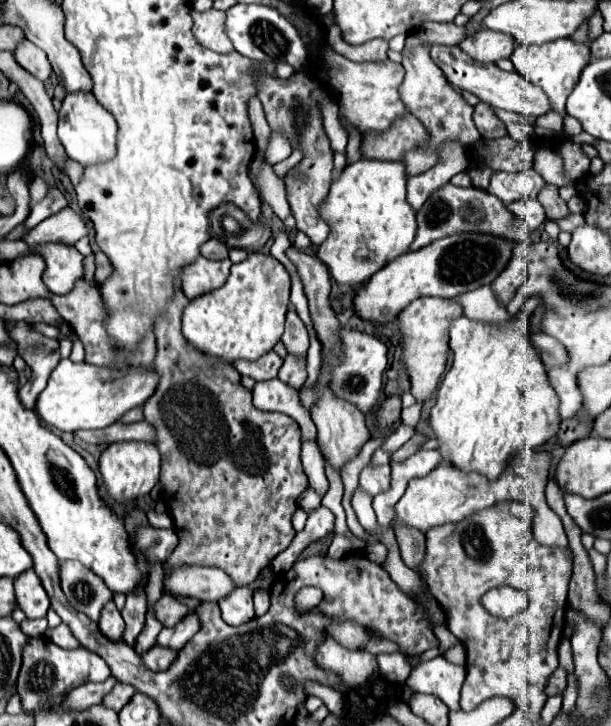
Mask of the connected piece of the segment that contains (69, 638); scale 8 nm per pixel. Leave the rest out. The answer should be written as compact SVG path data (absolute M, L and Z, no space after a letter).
M59 624L57 628L49 628L45 632L45 636L47 636L47 640L51 640L53 644L57 644L59 648L65 648L65 650L73 650L79 646L77 638L71 634L67 624Z

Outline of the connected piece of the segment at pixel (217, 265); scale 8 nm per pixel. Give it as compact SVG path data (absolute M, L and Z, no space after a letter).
M199 256L195 262L183 266L179 270L179 280L181 288L187 298L191 296L201 296L203 292L219 288L227 276L229 276L231 260L209 260L205 256Z

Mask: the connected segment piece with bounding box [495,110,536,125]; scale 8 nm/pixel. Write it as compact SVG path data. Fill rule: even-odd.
M495 110L495 114L503 120L503 122L527 122L527 124L533 124L536 121L536 118L523 118L515 112L507 112L507 110Z

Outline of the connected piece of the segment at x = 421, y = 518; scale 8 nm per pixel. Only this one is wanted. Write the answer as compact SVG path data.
M521 450L515 454L507 466L503 468L501 476L497 480L489 480L479 472L463 472L455 468L453 464L441 462L433 472L429 472L423 478L413 478L403 494L403 498L397 502L397 516L395 522L419 528L421 532L427 532L429 528L447 524L447 522L461 522L463 518L471 516L477 510L489 508L495 502L501 500L517 500L525 502L535 510L535 540L539 544L545 544L549 548L569 548L569 540L563 532L563 524L557 518L557 514L547 506L545 502L545 486L549 476L553 454L551 452L539 452L539 450Z

